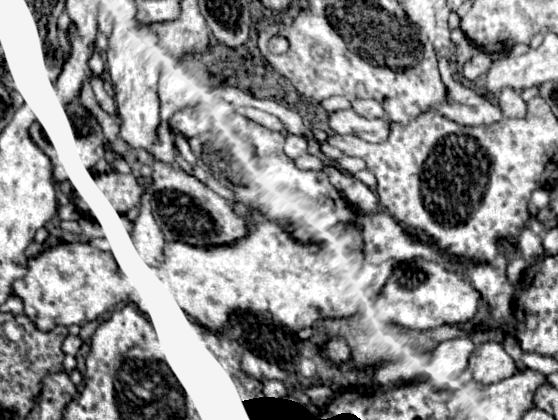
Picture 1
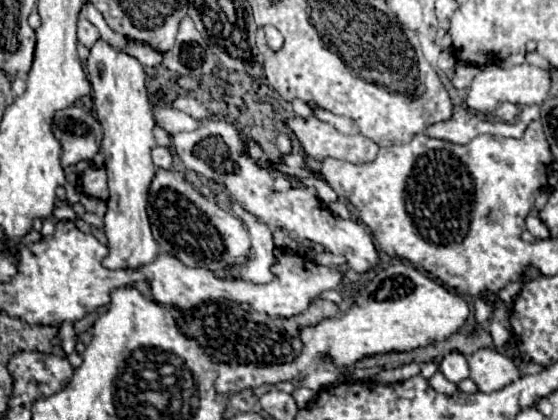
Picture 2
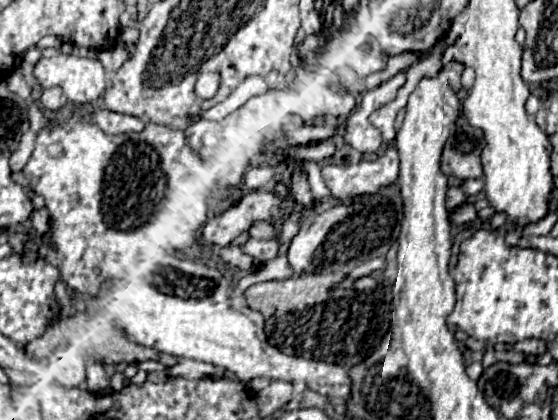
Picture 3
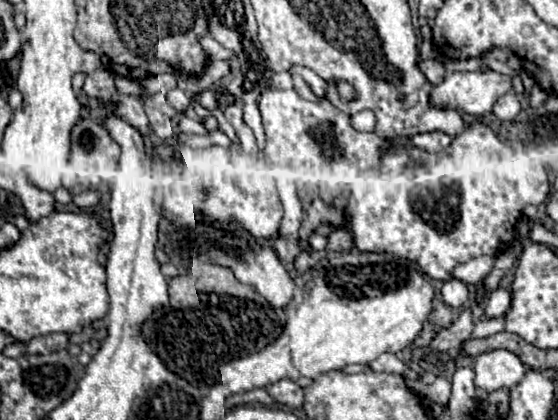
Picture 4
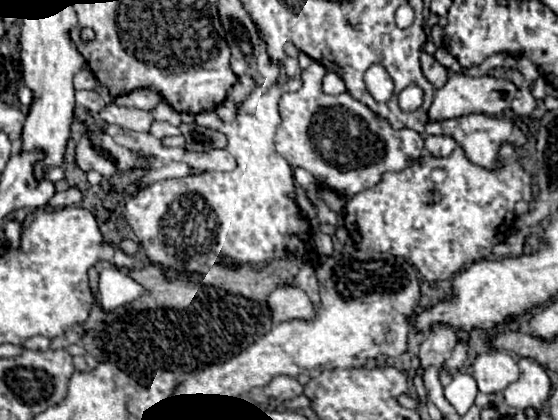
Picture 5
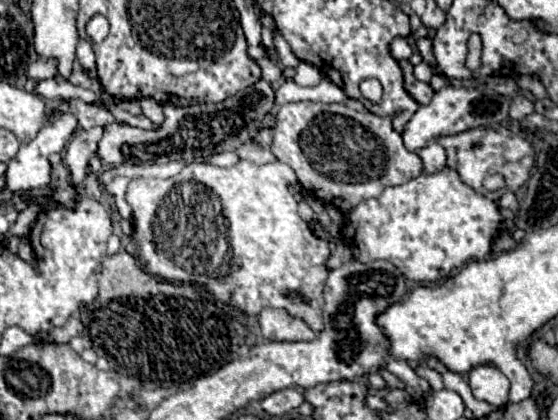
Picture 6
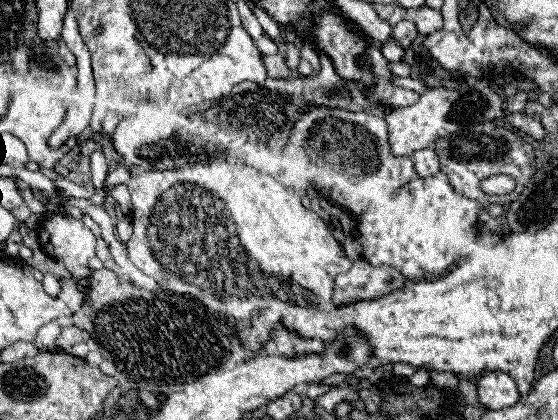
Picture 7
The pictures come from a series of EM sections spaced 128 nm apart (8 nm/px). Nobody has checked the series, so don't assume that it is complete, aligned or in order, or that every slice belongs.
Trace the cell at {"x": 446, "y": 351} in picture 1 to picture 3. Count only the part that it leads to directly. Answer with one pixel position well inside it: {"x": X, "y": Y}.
{"x": 97, "y": 382}

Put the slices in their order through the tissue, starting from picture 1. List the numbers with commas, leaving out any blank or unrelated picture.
1, 2, 3, 4, 5, 6, 7

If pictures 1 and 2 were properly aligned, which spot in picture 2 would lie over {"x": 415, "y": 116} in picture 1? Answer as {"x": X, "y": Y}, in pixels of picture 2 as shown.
{"x": 406, "y": 128}

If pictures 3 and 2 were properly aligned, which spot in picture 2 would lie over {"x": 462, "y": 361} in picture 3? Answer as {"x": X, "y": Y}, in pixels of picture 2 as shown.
{"x": 87, "y": 344}

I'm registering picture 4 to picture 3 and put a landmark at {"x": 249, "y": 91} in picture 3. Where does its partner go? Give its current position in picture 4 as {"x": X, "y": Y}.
{"x": 308, "y": 99}

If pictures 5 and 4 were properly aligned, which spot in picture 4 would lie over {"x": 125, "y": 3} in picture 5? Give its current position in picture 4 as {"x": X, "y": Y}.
{"x": 125, "y": 2}

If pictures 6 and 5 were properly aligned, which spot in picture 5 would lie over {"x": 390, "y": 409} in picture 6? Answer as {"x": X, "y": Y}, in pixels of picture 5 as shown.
{"x": 395, "y": 399}

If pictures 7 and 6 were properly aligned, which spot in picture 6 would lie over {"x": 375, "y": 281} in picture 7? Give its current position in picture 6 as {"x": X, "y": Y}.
{"x": 370, "y": 279}

